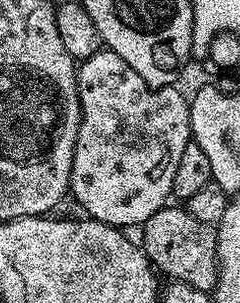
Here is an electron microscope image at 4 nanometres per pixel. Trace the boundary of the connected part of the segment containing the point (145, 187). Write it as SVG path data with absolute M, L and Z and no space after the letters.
M103 48L96 55L92 55L88 60L81 62L77 66L77 71L78 98L82 108L82 118L80 119L80 131L76 135L69 192L72 194L72 197L74 193L75 199L82 204L82 209L86 212L83 214L87 218L115 227L127 227L126 225L141 227L146 224L147 219L152 215L156 215L156 211L164 208L167 202L169 202L166 200L171 200L174 192L172 179L176 179L176 166L180 163L180 155L184 155L184 147L192 144L190 135L190 103L187 94L182 94L178 87L174 85L155 87L148 84L144 79L140 79L140 75L136 75L136 71L132 71L132 67L128 67L128 63L124 63L124 59L120 59L120 55L116 55L108 48Z

